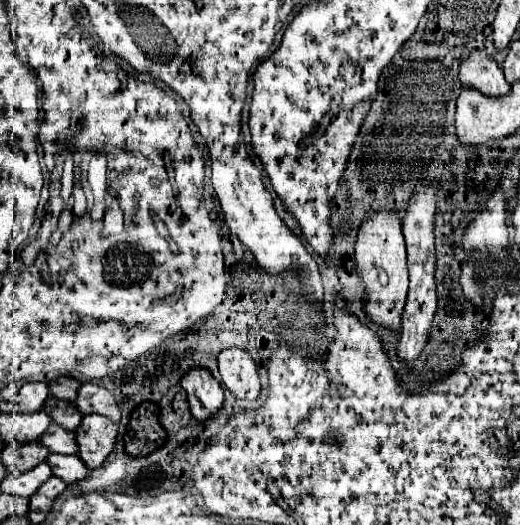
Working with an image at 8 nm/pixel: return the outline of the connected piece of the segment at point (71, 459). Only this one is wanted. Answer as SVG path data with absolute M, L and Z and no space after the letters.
M50 454L46 462L52 468L52 474L62 478L66 484L72 484L76 480L84 480L88 476L86 464L76 454L70 454L70 456Z

